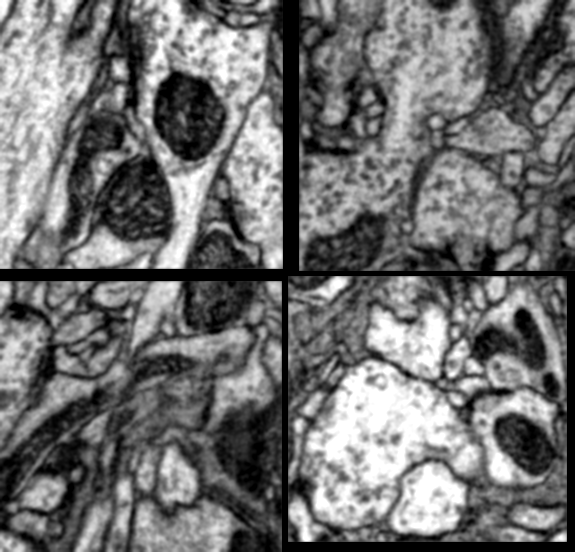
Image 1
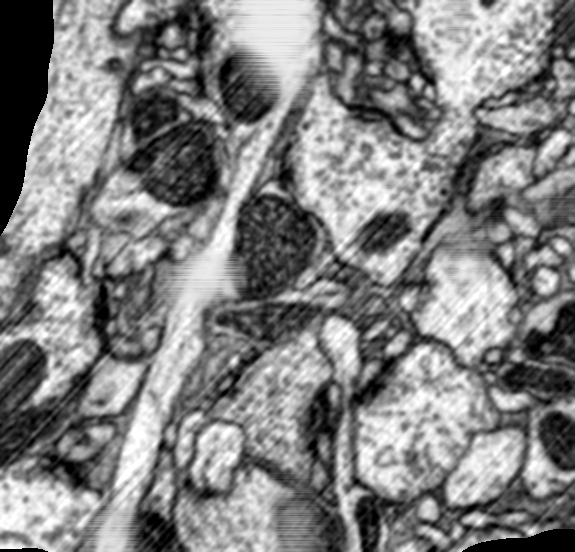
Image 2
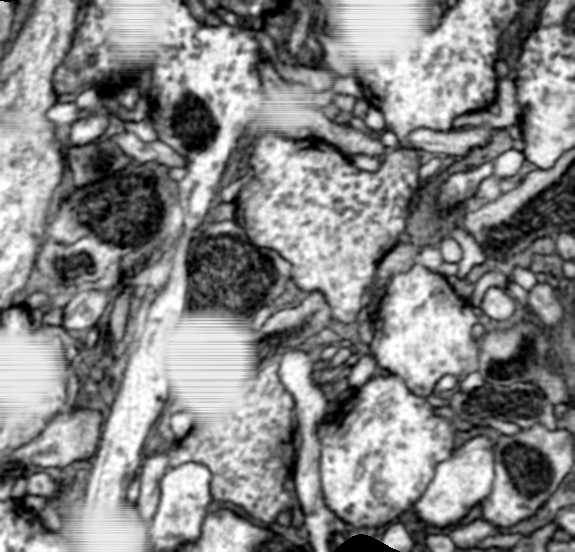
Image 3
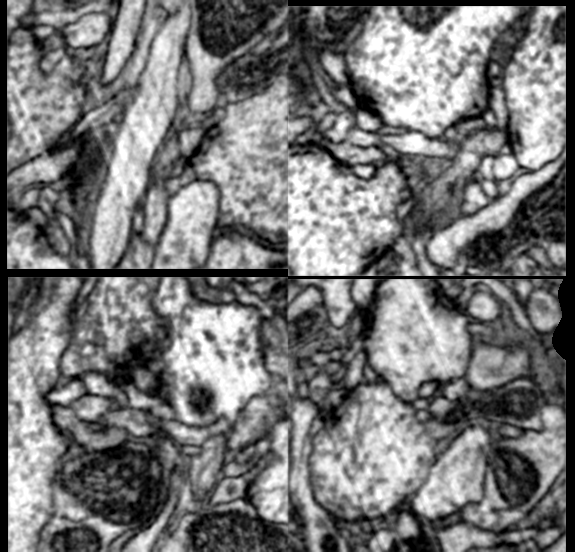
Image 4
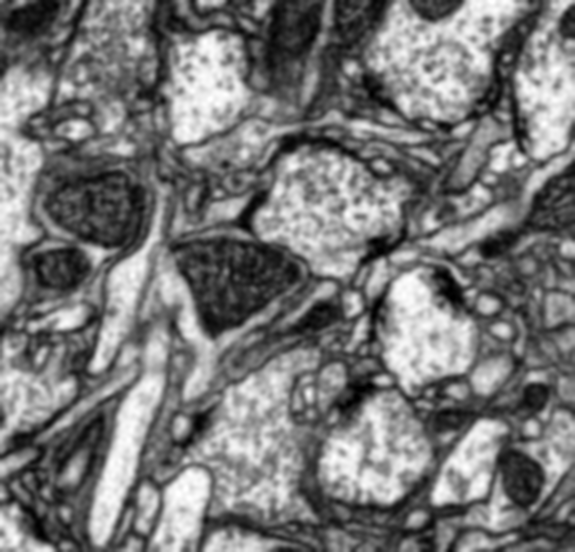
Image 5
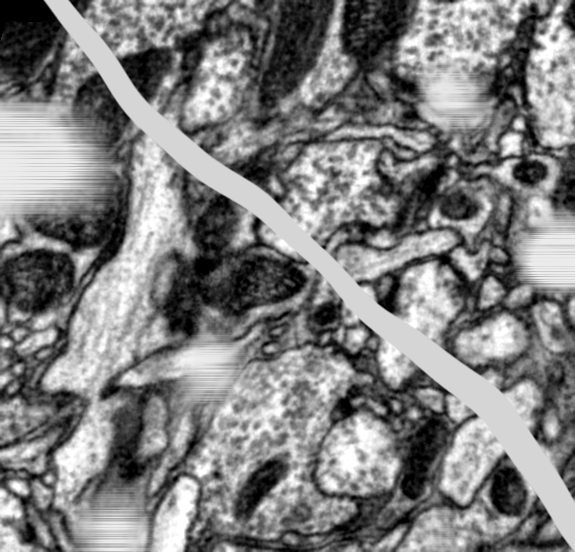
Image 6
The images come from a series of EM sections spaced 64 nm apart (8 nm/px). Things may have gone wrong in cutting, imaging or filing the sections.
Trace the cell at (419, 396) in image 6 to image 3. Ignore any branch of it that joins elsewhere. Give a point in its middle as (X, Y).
(473, 381)

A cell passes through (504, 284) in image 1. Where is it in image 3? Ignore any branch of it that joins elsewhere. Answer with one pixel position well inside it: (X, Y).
(498, 305)

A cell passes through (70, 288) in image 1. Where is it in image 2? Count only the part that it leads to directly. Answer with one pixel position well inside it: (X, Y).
(113, 244)

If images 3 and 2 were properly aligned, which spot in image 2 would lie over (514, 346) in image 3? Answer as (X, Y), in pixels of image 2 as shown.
(556, 324)

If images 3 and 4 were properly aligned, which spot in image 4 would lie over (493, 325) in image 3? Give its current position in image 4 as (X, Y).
(483, 327)

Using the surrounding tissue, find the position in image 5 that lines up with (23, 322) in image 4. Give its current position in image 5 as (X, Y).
(15, 45)

